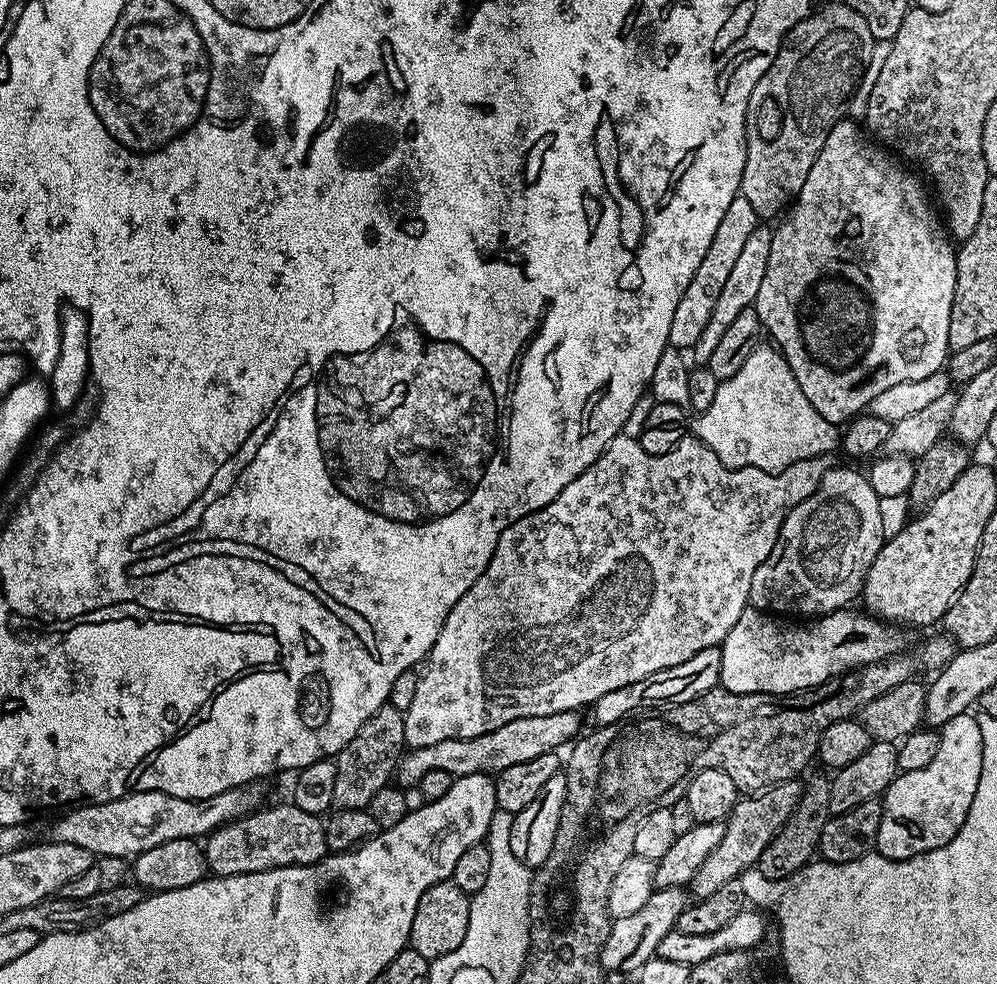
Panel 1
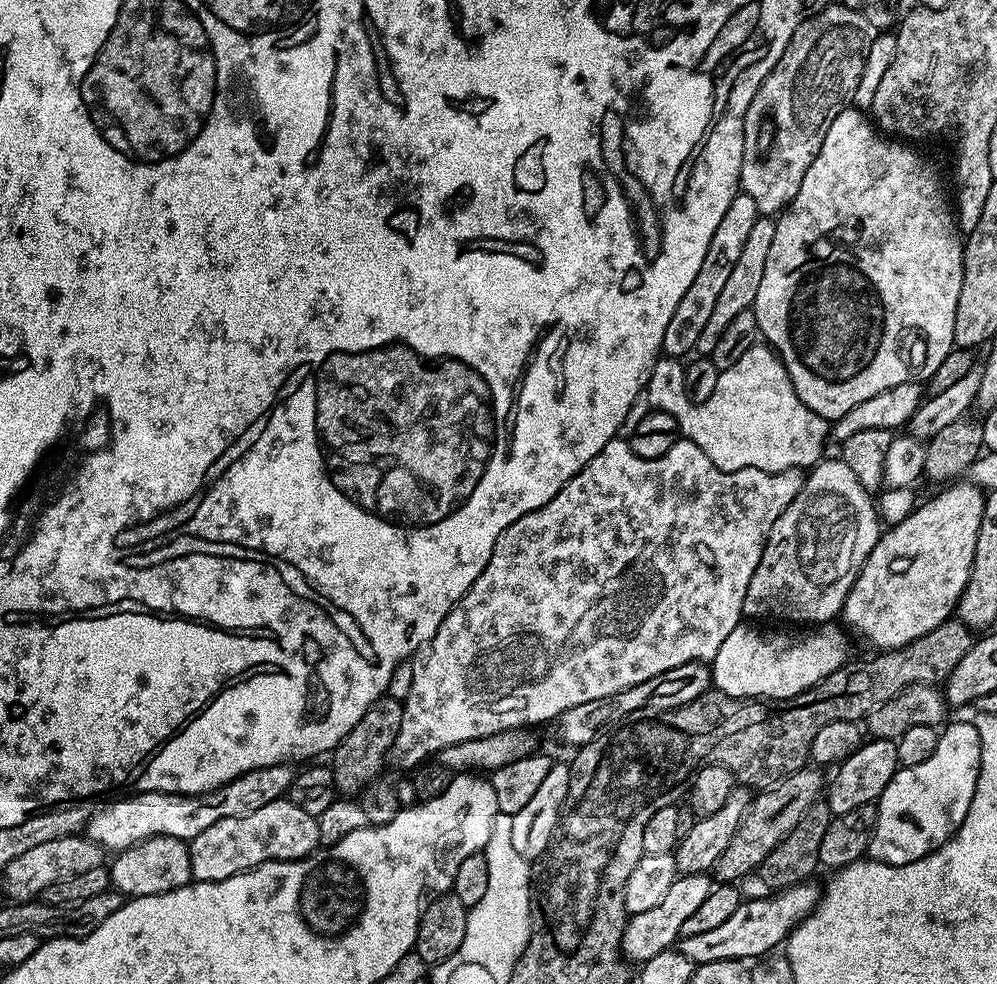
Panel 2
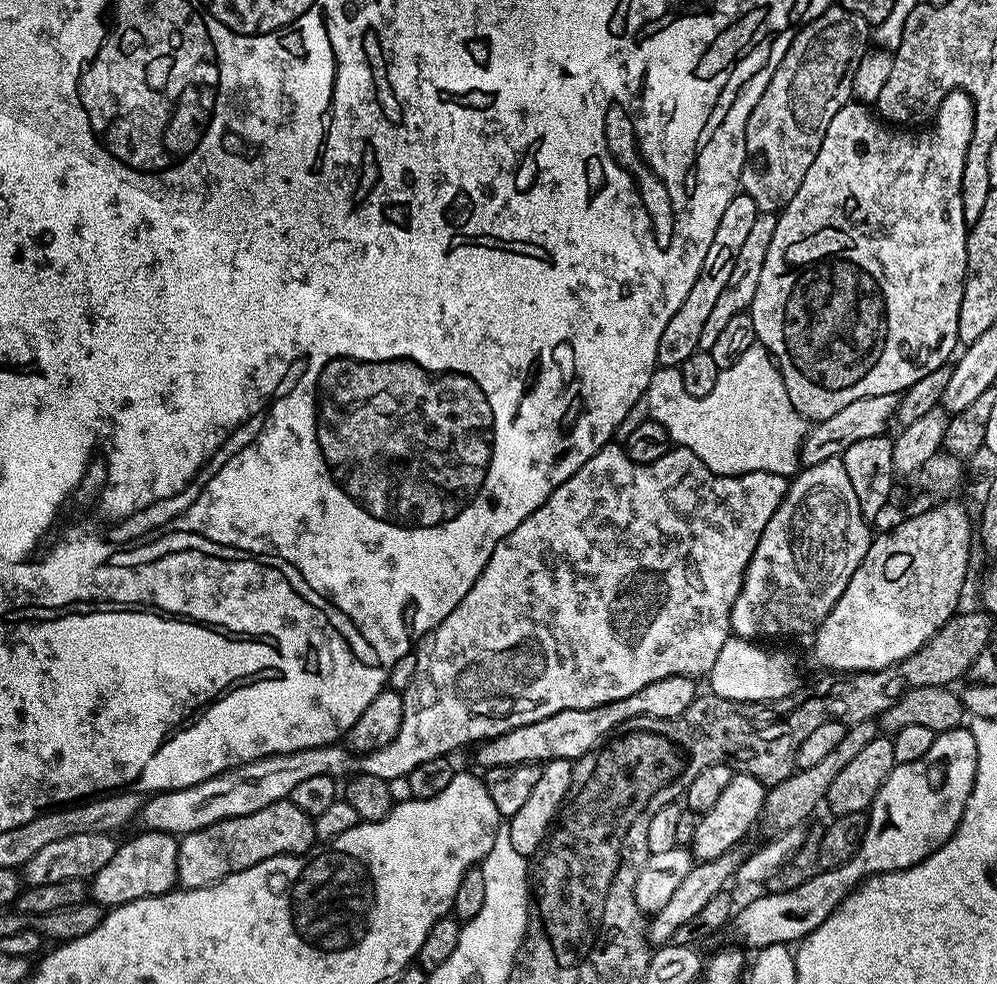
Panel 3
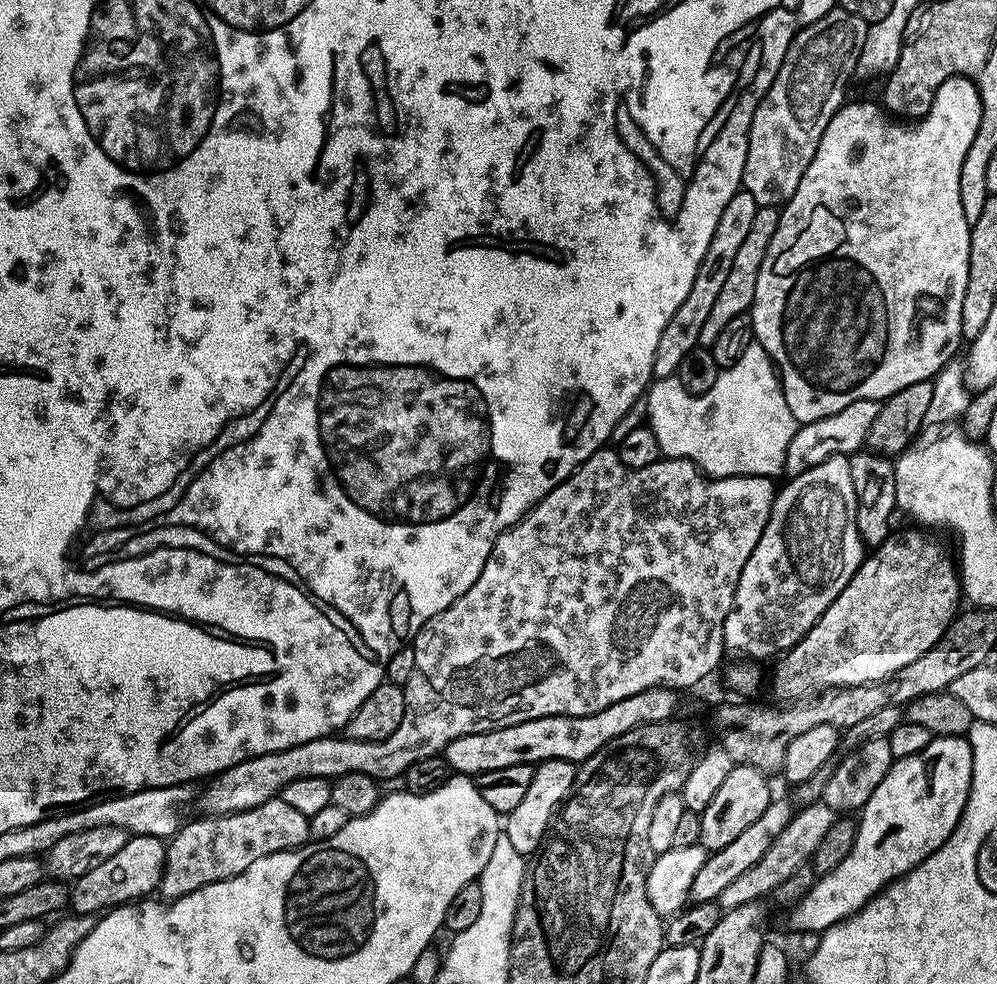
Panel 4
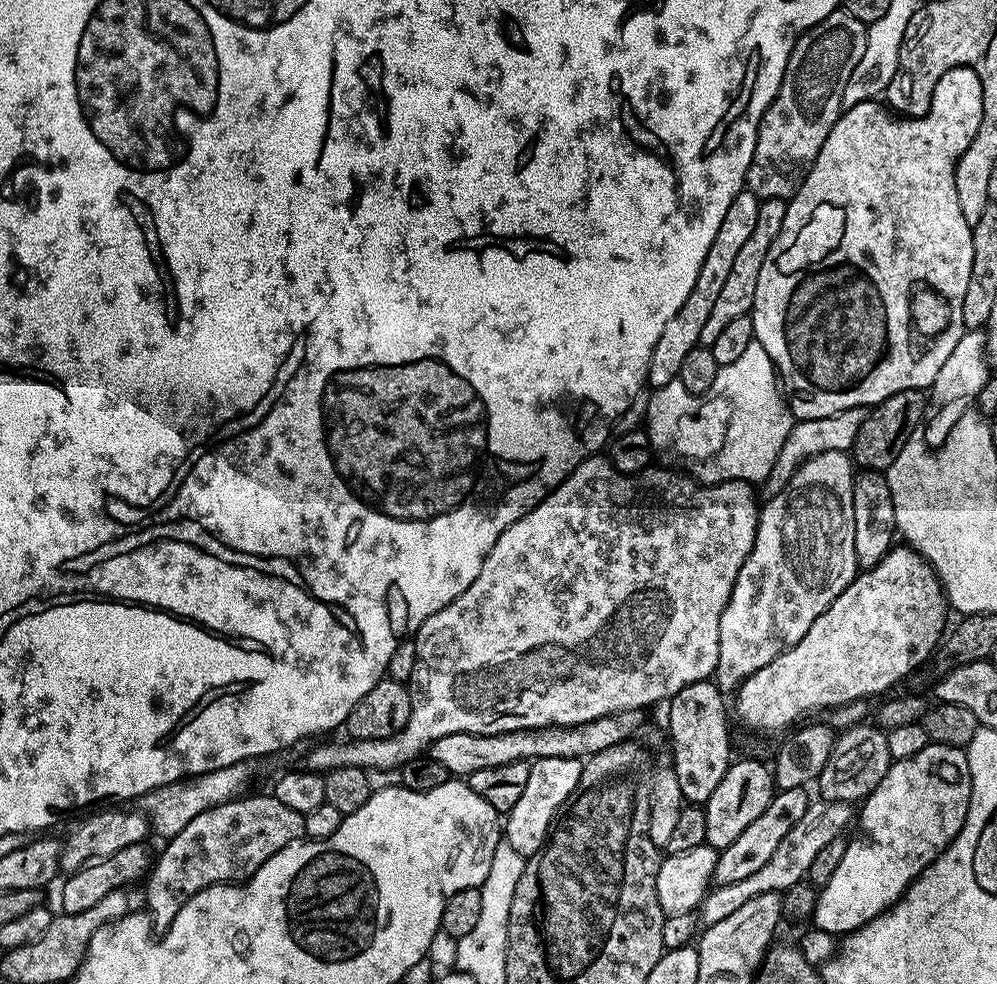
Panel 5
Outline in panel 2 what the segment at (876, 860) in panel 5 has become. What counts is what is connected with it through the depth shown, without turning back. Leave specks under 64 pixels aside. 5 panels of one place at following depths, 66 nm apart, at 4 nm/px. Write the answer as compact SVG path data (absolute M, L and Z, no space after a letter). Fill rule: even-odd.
M975 723L950 724L940 732L938 746L926 762L897 768L890 786L882 790L875 803L876 825L867 850L871 859L909 864L937 852L962 826L980 773L980 739ZM805 882L795 884L792 888L785 888L775 894L764 894L761 900L745 899L722 922L722 926L717 926L715 930L706 930L702 934L690 934L681 936L678 941L678 951L686 958L690 958L693 966L705 964L706 962L718 962L719 960L742 960L747 961L748 956L764 958L775 953L776 948L787 941L789 934L797 928L822 899L821 889L815 888L815 883Z

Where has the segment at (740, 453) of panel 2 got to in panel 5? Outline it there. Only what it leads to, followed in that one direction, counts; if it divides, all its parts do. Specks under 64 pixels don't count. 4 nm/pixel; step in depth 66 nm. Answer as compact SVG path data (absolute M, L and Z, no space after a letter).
M755 338L750 342L750 346L746 346L746 350L736 361L725 364L718 370L718 378L714 378L714 386L705 396L697 398L685 394L685 390L683 386L680 385L679 379L674 379L665 388L659 389L658 394L653 395L652 405L648 407L648 415L646 417L647 433L653 449L655 449L659 455L661 452L662 455L669 456L672 460L677 460L677 462L681 464L677 465L679 465L687 475L691 476L692 479L700 481L701 484L721 484L727 480L764 481L770 474L770 470L774 466L774 458L778 458L778 450L782 450L782 442L786 442L793 423L794 417L786 403L785 397L782 395L781 389L778 387L776 367L772 365L770 354L766 354L764 347L762 347Z

